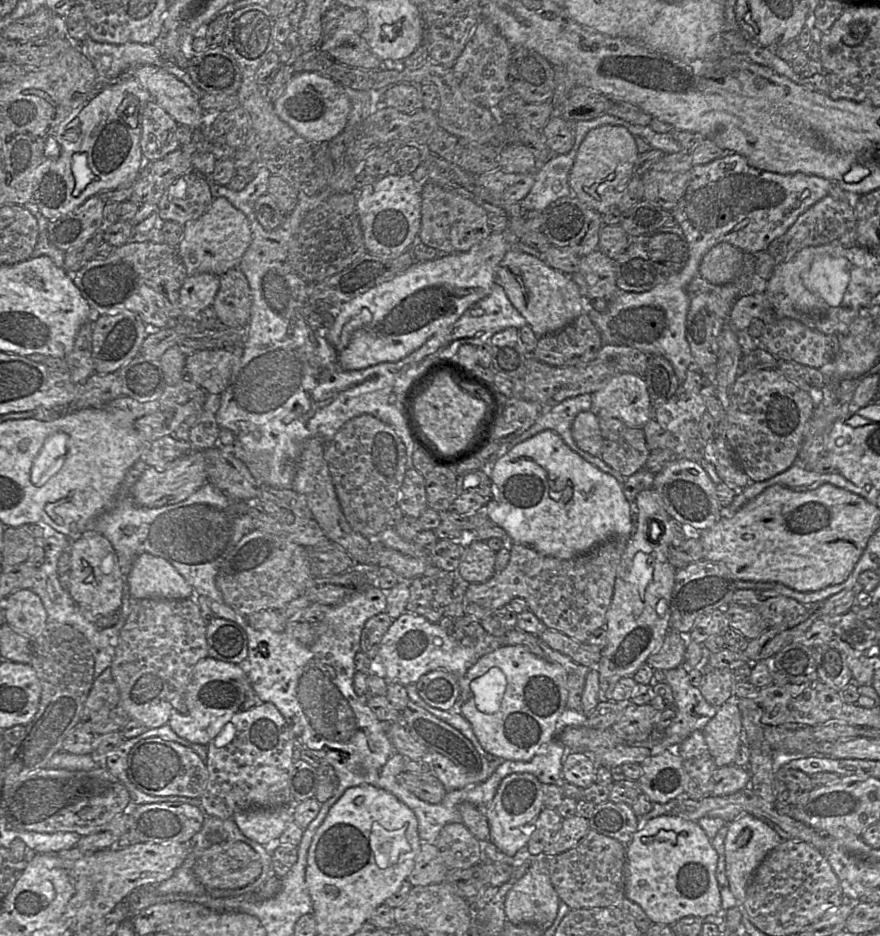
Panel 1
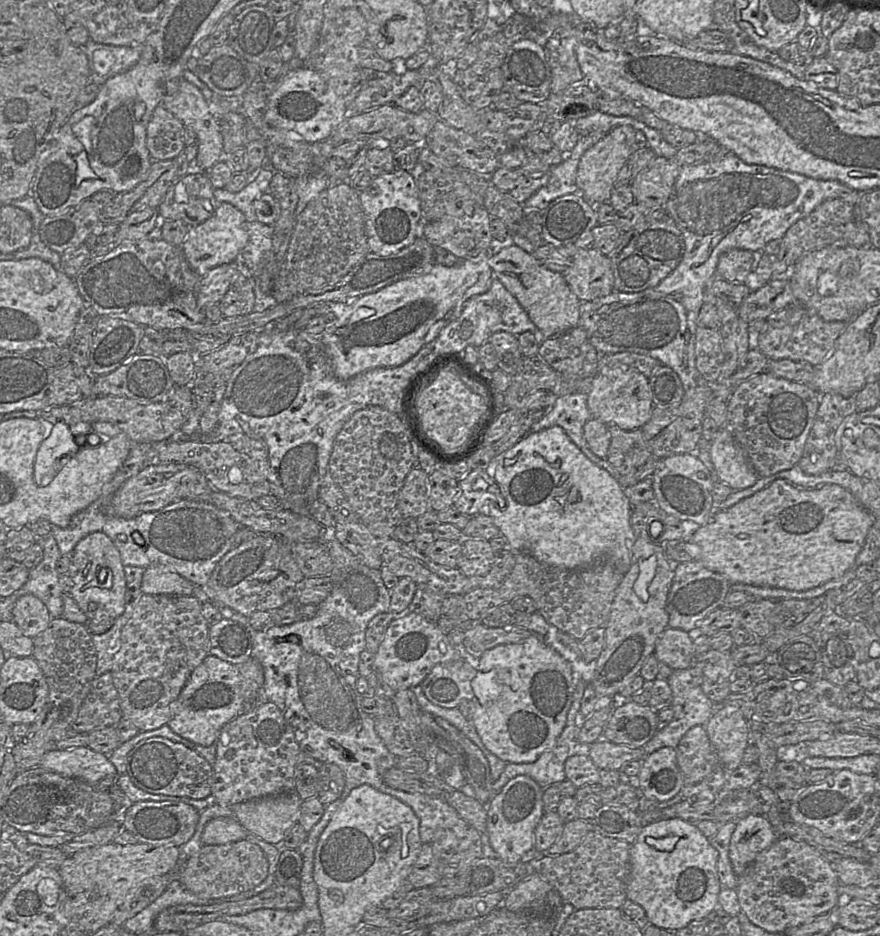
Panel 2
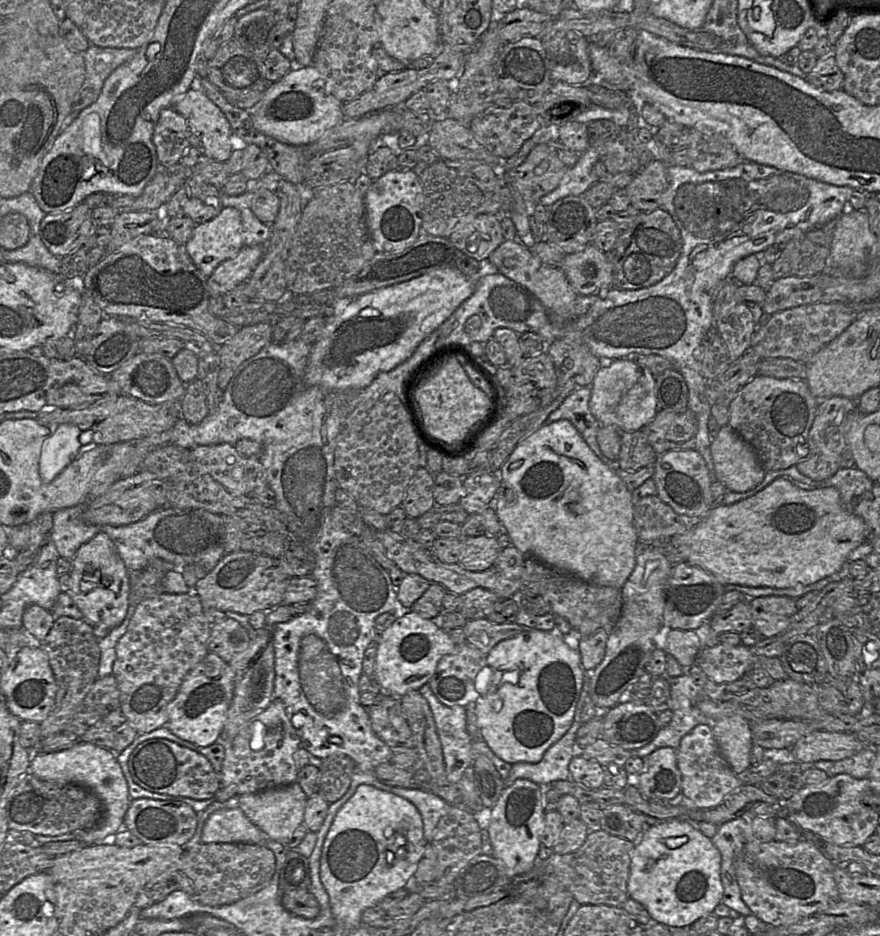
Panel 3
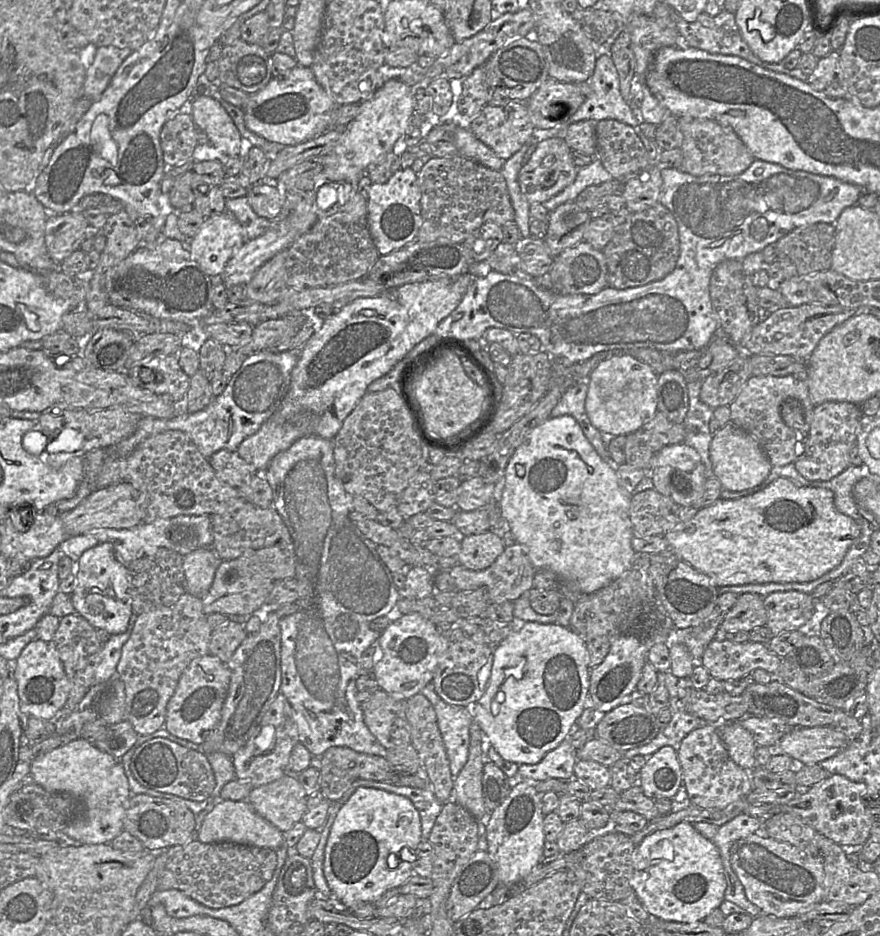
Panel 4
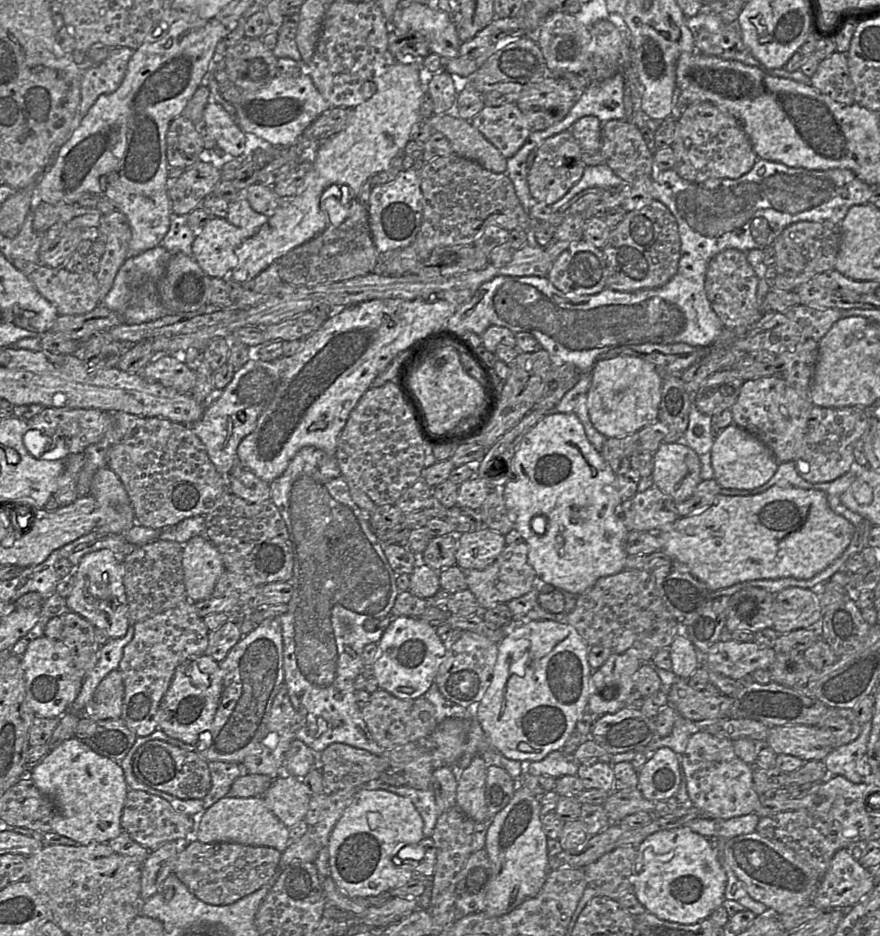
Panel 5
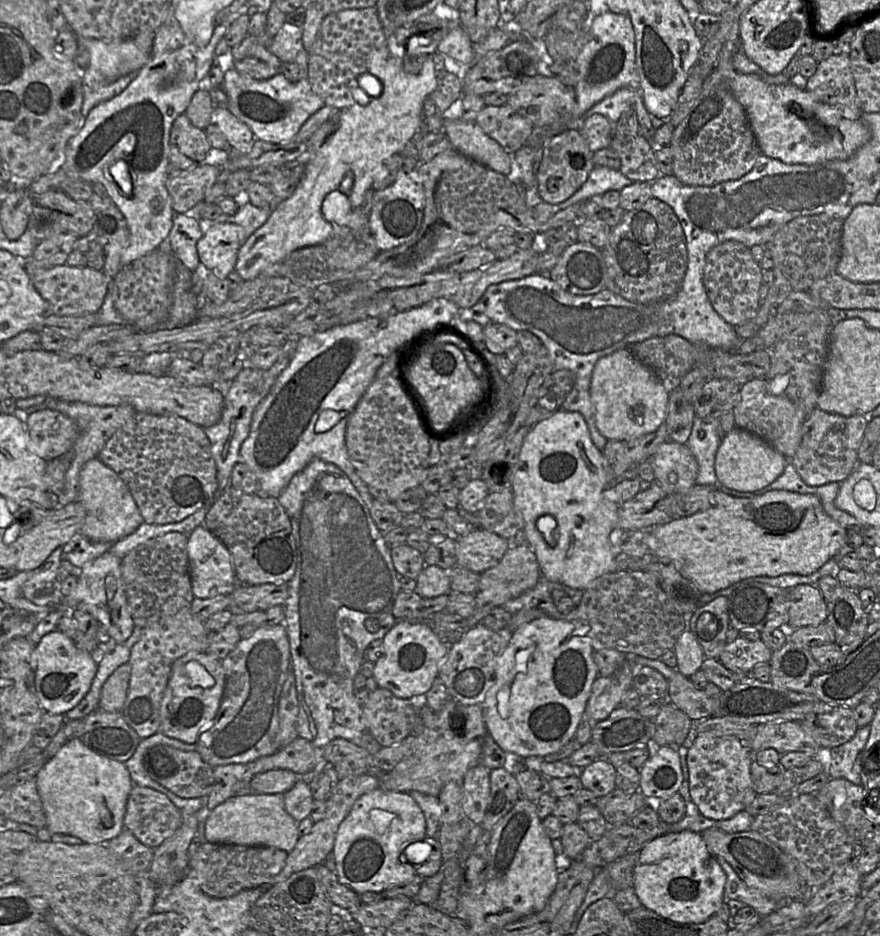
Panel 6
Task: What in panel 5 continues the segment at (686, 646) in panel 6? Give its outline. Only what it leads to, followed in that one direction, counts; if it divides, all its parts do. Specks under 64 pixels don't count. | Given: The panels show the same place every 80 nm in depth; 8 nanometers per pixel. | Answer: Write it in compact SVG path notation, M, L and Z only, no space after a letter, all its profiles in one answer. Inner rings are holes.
M684 633L678 634L668 648L672 661L672 672L681 679L689 679L701 666L701 657L692 641Z

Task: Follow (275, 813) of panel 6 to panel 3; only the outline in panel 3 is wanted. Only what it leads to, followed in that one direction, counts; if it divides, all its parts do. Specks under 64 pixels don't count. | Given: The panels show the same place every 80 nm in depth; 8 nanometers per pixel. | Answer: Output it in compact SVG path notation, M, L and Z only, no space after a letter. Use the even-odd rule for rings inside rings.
M236 805L212 813L204 824L203 843L265 844L270 840Z

